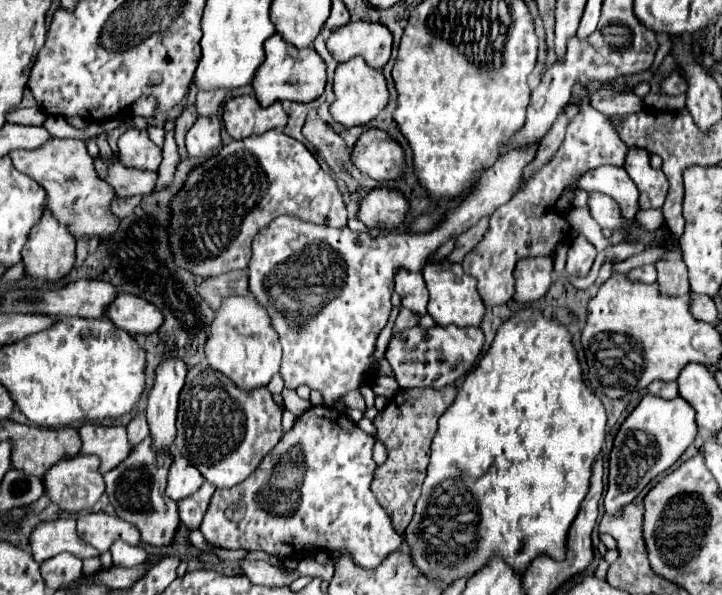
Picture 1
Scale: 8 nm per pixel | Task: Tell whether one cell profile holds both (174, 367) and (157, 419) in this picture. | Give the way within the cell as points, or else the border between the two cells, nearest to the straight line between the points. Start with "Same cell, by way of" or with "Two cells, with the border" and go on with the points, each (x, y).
Same cell, by way of (169, 371), (168, 394), (164, 405), (159, 420)

